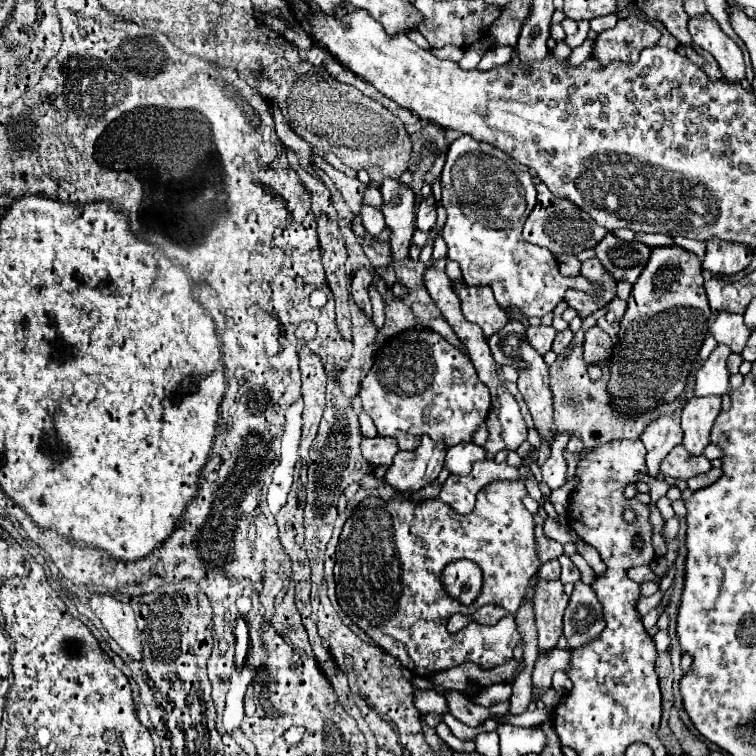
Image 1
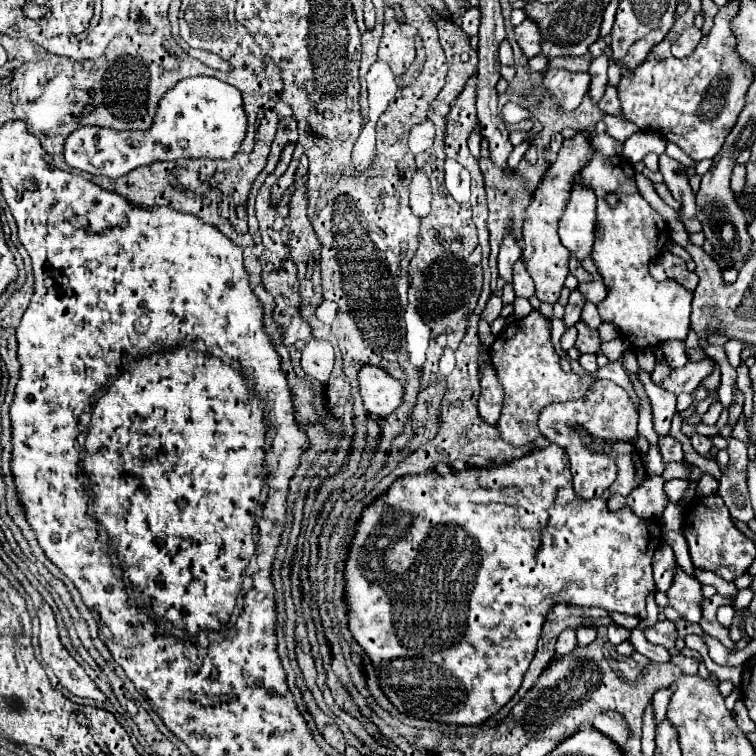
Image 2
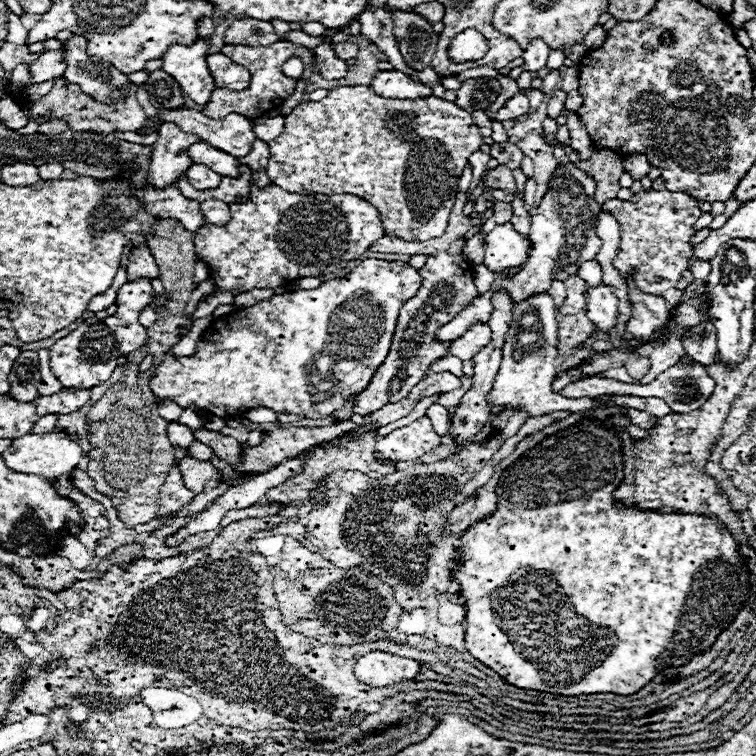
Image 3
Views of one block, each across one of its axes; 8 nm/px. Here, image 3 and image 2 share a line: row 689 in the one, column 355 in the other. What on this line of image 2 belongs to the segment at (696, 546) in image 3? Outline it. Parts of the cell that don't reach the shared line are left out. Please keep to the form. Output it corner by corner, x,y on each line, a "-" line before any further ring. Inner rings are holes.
604,442
604,452
610,452
618,466
618,476
606,488
606,492
600,498
584,500
580,498
572,488
572,474
570,474
570,458
568,452
556,444
550,444
542,450
528,452
522,458
514,458
506,464
492,464
490,468
466,468
462,472
450,472
450,474
416,474
416,476
402,476
396,478
394,484
378,496
372,504
368,504
354,528
354,536
348,548
348,558
344,564
344,602
346,602
346,616
348,616
348,630
352,632
354,640
360,644
360,648
368,654
372,660
378,684
386,698
396,706
400,714
422,718
422,720
434,720
442,724
456,724
456,726
480,726
486,720
490,720
504,704
512,700
512,696
520,690
522,678
536,654
536,644
542,632
542,624
546,614
556,604
568,604
578,608
602,608
602,610
616,610
626,612
632,616
638,616
640,610
646,608
646,596
654,588
652,580
652,556
656,548
660,546
660,538
650,530
648,522
638,518
628,506
614,510
614,514
608,508
608,500
614,494
628,496
634,486
638,486
646,478
646,468
642,464
640,452
628,444
628,442
-
384,508
392,508
396,512
408,512
412,520
402,530
402,524
396,528
388,516
384,516
-
436,528
452,528
462,532
442,532
442,536
430,536

